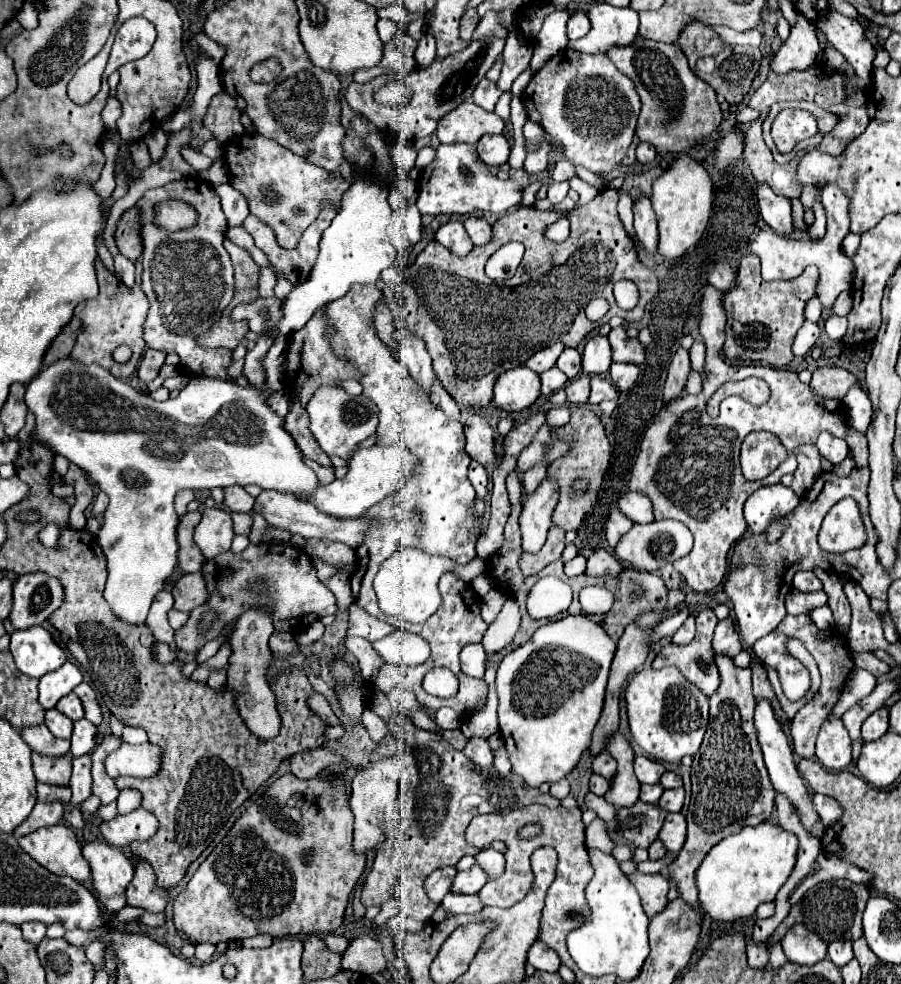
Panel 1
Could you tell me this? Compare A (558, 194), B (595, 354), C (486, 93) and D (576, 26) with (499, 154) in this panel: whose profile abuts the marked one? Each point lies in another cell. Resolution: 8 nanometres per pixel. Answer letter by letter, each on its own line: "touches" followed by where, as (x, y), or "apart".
A: apart
B: apart
C: apart
D: apart

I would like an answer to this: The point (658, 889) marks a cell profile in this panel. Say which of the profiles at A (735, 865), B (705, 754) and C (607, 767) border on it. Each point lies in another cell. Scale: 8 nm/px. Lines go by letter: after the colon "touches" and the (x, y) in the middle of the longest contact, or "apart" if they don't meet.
A: apart
B: touches (667, 875)
C: apart

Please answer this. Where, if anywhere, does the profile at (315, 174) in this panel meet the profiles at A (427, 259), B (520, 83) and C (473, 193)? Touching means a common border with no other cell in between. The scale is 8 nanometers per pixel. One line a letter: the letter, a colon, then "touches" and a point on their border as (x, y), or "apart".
A: apart
B: apart
C: apart

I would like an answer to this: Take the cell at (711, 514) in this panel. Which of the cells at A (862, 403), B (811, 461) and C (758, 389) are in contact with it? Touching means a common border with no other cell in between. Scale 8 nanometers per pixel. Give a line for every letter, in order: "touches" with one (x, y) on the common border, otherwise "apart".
A: touches (847, 420)
B: touches (795, 456)
C: touches (745, 400)

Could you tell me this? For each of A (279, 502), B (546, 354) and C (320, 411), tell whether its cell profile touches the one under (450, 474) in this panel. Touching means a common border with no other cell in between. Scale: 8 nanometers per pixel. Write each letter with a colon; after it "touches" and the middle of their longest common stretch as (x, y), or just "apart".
A: touches (365, 532)
B: apart
C: touches (377, 409)

